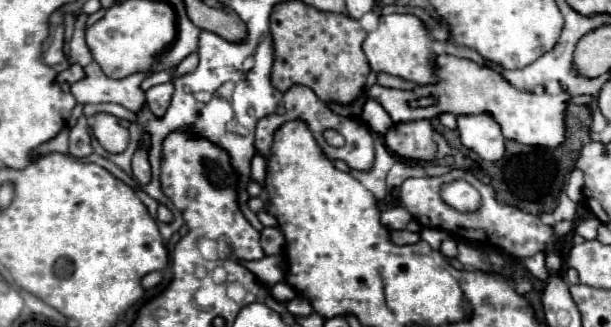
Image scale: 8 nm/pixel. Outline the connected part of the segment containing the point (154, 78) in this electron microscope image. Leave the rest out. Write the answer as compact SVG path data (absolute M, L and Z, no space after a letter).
M172 67L172 69L169 69L168 71L156 72L151 74L142 82L142 85L141 85L142 90L147 91L149 88L155 85L170 81L172 78L172 75L174 75L175 70L176 70L176 67Z

